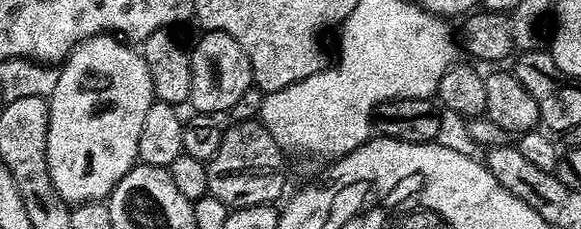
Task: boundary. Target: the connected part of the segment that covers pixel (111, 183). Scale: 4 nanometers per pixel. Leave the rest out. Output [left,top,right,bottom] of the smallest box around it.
[46,35,154,205]

